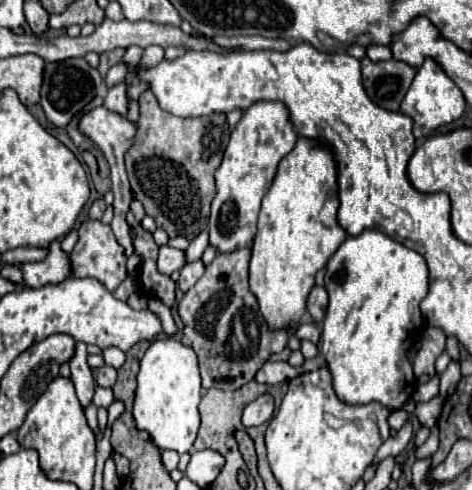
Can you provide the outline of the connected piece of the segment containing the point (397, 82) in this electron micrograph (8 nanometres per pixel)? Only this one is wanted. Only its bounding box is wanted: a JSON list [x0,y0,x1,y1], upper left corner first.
[362,58,416,110]

